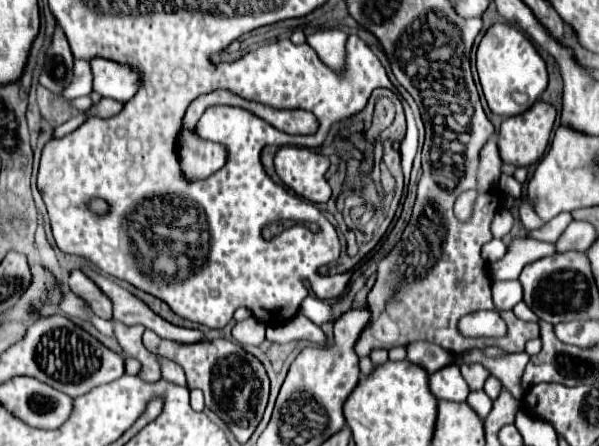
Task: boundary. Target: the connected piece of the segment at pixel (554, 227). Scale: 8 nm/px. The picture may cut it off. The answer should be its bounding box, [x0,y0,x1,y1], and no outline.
[529,212,573,242]

